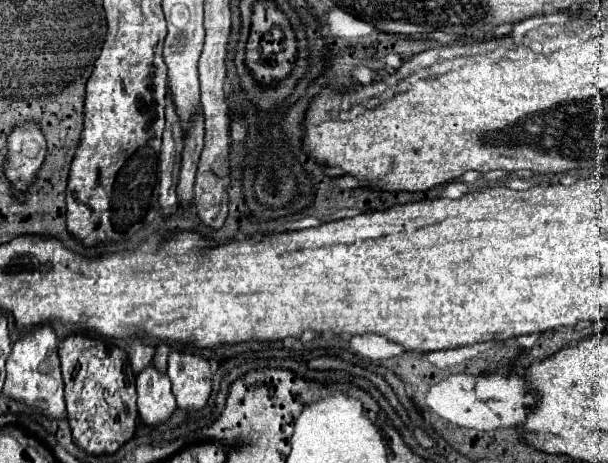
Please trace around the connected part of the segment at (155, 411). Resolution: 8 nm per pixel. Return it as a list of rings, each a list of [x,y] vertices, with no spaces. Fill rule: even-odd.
[[[150,363],[144,371],[138,373],[136,391],[138,391],[140,419],[146,425],[162,423],[174,413],[176,399],[172,397],[168,375],[160,373],[154,367],[154,363]]]

